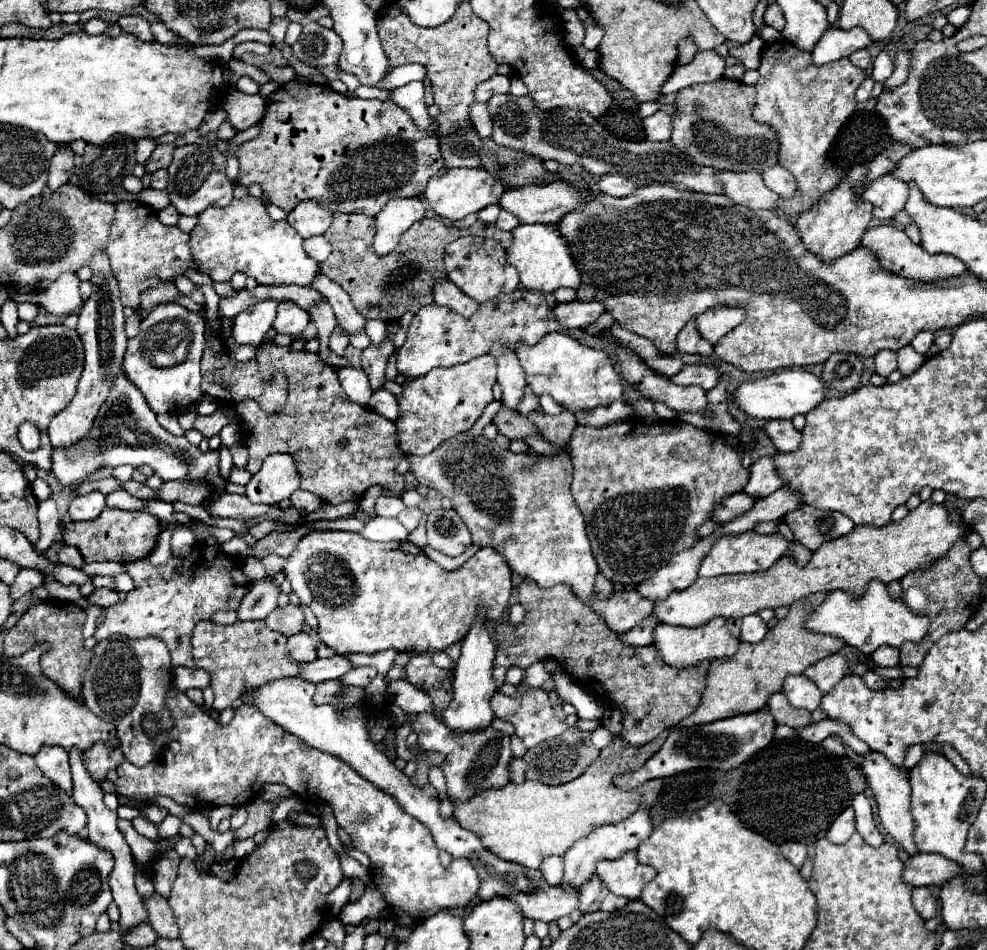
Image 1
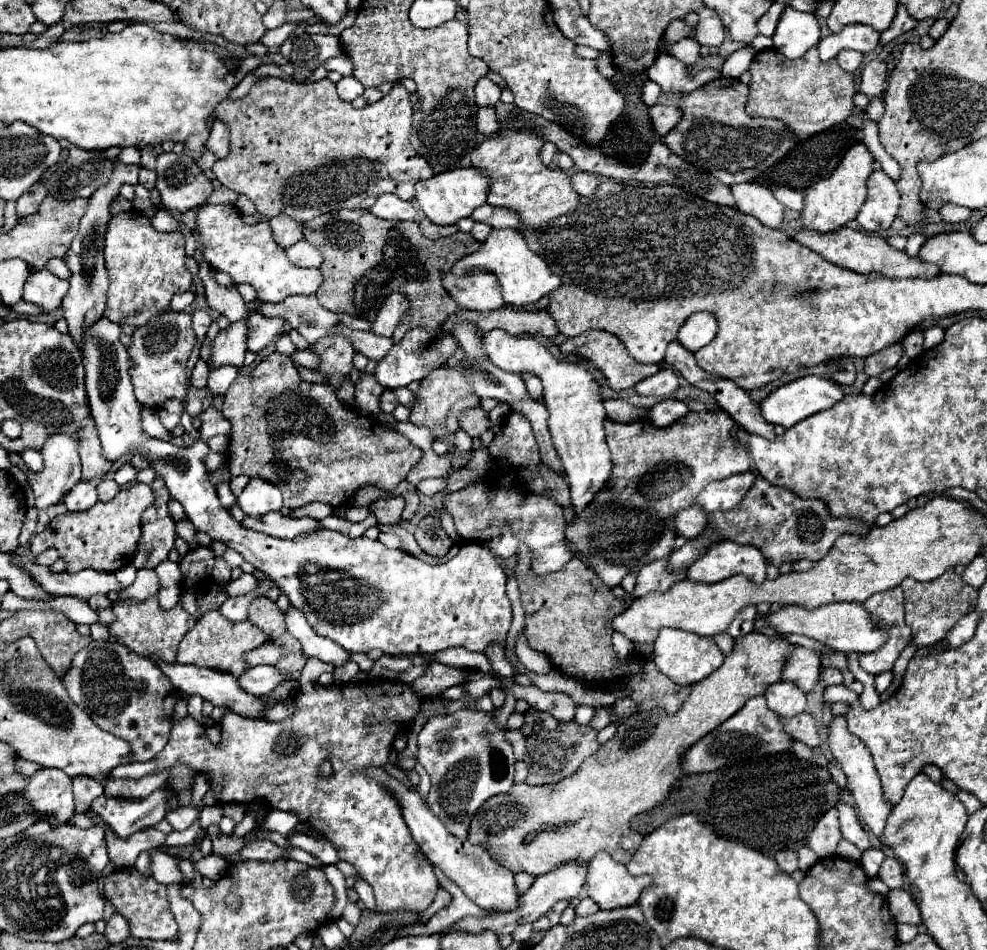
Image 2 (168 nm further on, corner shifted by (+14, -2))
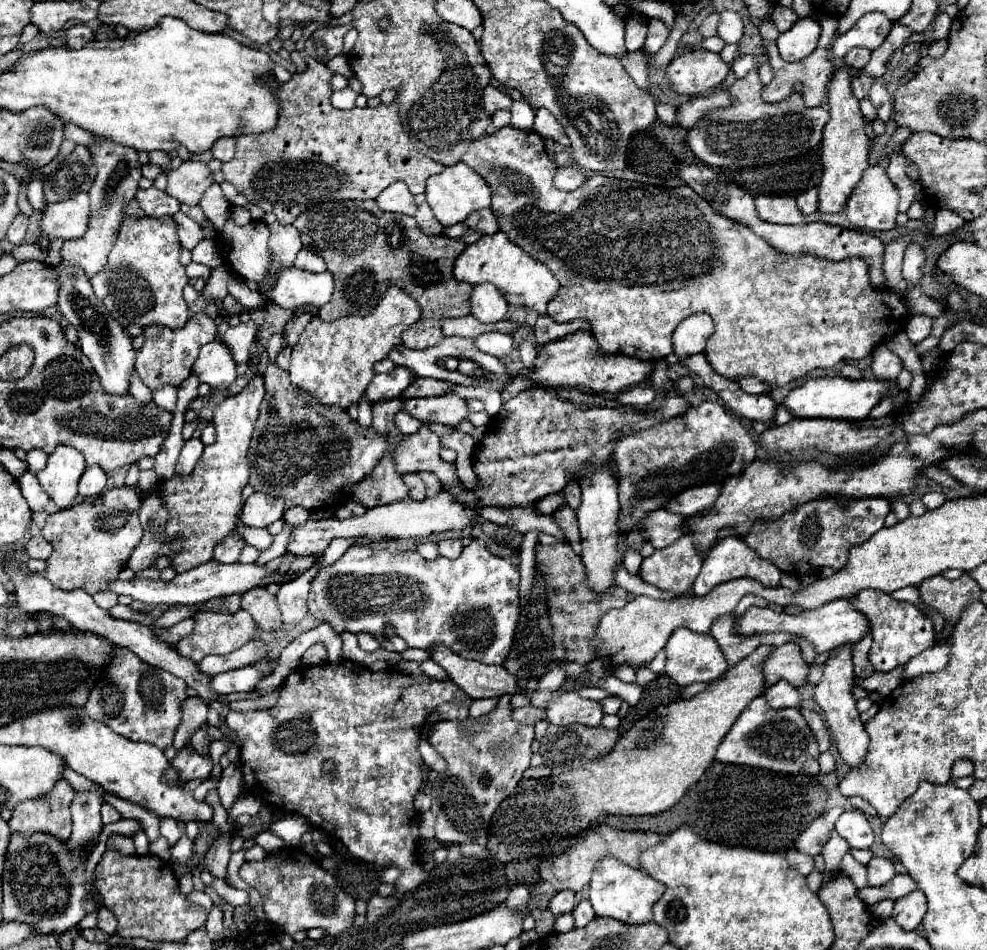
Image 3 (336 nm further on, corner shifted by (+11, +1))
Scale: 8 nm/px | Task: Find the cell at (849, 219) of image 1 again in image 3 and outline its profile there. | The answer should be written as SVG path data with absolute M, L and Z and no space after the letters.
M840 68L832 76L832 84L828 88L828 106L830 106L830 120L824 126L822 138L822 162L824 174L818 184L818 210L820 214L838 214L846 208L848 198L856 184L862 178L862 172L868 168L868 148L870 140L866 136L866 120L860 112L858 98L850 92L850 70Z

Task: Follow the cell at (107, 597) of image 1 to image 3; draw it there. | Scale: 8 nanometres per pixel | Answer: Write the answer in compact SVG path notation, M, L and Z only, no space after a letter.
M100 590L100 592L96 592L94 594L94 602L100 606L100 608L104 608L104 610L110 610L114 604L116 604L116 594L112 594L112 592L108 592L108 590Z

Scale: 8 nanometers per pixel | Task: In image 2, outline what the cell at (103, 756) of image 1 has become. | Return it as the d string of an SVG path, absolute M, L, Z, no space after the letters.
M77 777L73 779L73 793L75 793L75 813L85 813L91 807L91 801L103 793L103 785L93 781L91 777Z

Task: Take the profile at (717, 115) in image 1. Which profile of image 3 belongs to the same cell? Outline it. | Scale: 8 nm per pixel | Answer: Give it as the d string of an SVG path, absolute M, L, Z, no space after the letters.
M754 68L728 86L728 94L732 94L730 106L704 114L704 118L688 130L686 144L700 162L712 168L762 166L802 154L820 144L824 124L830 118L826 108L806 108L798 94L792 94L778 104L766 104L760 98L760 90L762 82Z

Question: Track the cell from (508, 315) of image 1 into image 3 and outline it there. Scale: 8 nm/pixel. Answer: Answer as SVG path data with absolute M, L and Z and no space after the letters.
M396 366L392 372L376 374L366 388L366 396L370 402L376 402L380 398L396 398L414 380L416 380L416 374L412 374L412 370L408 370L406 366L404 368Z

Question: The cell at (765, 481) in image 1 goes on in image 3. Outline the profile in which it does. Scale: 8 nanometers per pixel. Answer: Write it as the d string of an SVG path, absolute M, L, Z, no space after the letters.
M704 484L704 486L694 486L690 490L680 492L674 500L666 504L666 510L682 514L684 518L696 516L700 512L710 510L716 504L716 498L720 496L722 484Z

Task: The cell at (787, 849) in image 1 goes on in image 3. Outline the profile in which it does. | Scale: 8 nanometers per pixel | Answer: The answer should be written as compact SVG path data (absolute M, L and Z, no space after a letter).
M786 850L786 858L788 858L788 864L798 870L802 876L808 876L812 870L814 870L814 862L812 862L812 856L806 856L806 854L800 854L798 850Z

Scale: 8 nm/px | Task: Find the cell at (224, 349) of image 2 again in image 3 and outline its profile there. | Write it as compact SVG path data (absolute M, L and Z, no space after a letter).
M218 338L200 348L200 356L194 362L192 370L200 376L200 382L208 382L212 388L220 388L220 390L228 388L236 380L236 362L232 362L232 354L228 354L228 348Z

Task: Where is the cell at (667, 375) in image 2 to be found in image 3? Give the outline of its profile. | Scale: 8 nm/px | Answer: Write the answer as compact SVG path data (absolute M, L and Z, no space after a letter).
M638 384L628 392L622 392L618 396L618 402L628 404L628 406L646 406L654 400L654 388L648 384Z

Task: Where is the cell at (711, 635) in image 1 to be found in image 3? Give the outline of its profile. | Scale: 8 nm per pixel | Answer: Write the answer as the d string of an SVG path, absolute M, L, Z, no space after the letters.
M684 628L674 630L674 634L670 636L670 640L664 646L664 652L666 652L664 672L680 686L686 686L692 682L712 682L712 680L720 678L728 668L728 662L722 654L718 642L710 634L696 634L692 630L684 630Z

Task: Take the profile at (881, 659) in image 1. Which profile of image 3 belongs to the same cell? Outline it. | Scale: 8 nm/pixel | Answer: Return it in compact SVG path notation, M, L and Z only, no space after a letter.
M862 590L850 598L850 604L856 610L864 612L870 620L874 642L868 652L868 658L870 658L870 664L874 666L874 670L878 670L878 672L890 672L896 666L906 664L910 658L914 658L916 654L920 654L922 650L930 648L936 642L932 620L926 618L920 612L920 608L916 608L910 602L896 600L890 594L884 594L878 590Z

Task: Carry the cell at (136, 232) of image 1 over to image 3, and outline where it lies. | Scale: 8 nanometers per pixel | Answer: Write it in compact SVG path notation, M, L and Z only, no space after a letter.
M126 216L108 256L106 270L90 280L94 294L104 302L104 306L122 326L184 326L184 322L188 320L188 306L182 298L182 288L188 284L188 276L184 272L184 266L180 264L180 248L182 244L176 236L176 226L170 216Z

